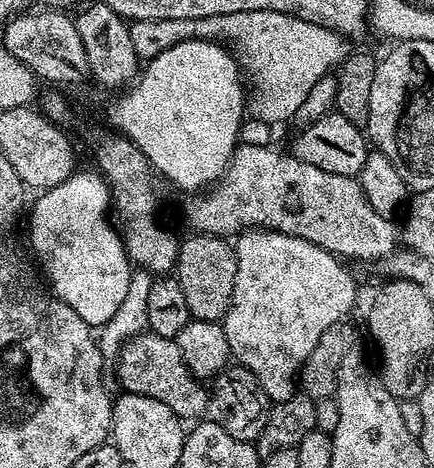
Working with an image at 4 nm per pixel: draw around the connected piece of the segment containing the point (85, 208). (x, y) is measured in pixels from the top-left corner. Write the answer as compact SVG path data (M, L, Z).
M74 172L50 190L41 191L37 197L38 203L30 214L30 242L34 245L35 256L42 261L42 266L50 277L49 289L59 302L72 308L72 312L76 312L76 316L80 316L80 320L84 320L87 326L101 328L112 320L112 316L122 305L132 279L131 260L124 253L121 237L116 236L116 226L110 215L110 187L106 179L97 172Z

